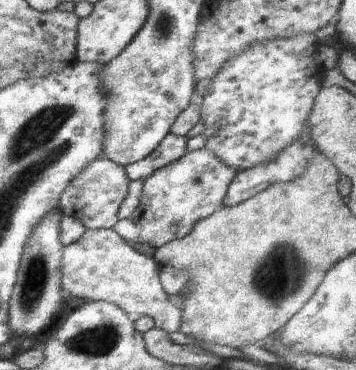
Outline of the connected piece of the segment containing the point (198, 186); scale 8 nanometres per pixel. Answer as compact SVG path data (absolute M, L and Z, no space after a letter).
M206 147L188 151L143 180L140 204L130 219L140 229L143 239L151 242L152 248L184 238L199 220L210 216L222 206L236 173L234 167L222 162Z

